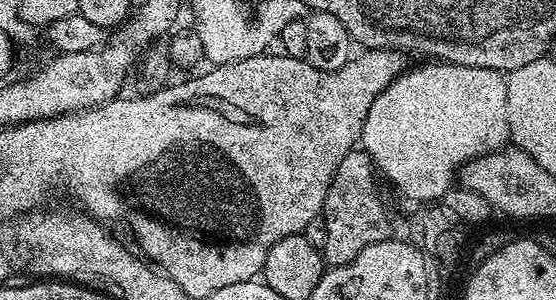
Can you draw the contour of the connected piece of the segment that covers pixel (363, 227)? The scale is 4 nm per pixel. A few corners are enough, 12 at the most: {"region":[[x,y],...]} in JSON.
{"region":[[365,150],[340,161],[321,219],[327,268],[391,238]]}

